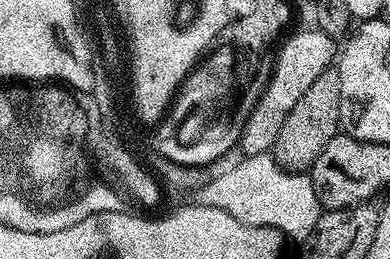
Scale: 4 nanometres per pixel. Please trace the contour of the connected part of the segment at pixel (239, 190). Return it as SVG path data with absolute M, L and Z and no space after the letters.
M271 153L244 156L236 165L227 165L225 175L217 175L213 183L197 190L197 204L217 207L233 219L256 227L279 229L288 238L303 243L314 234L321 206L317 191L307 173L293 173L279 166Z

